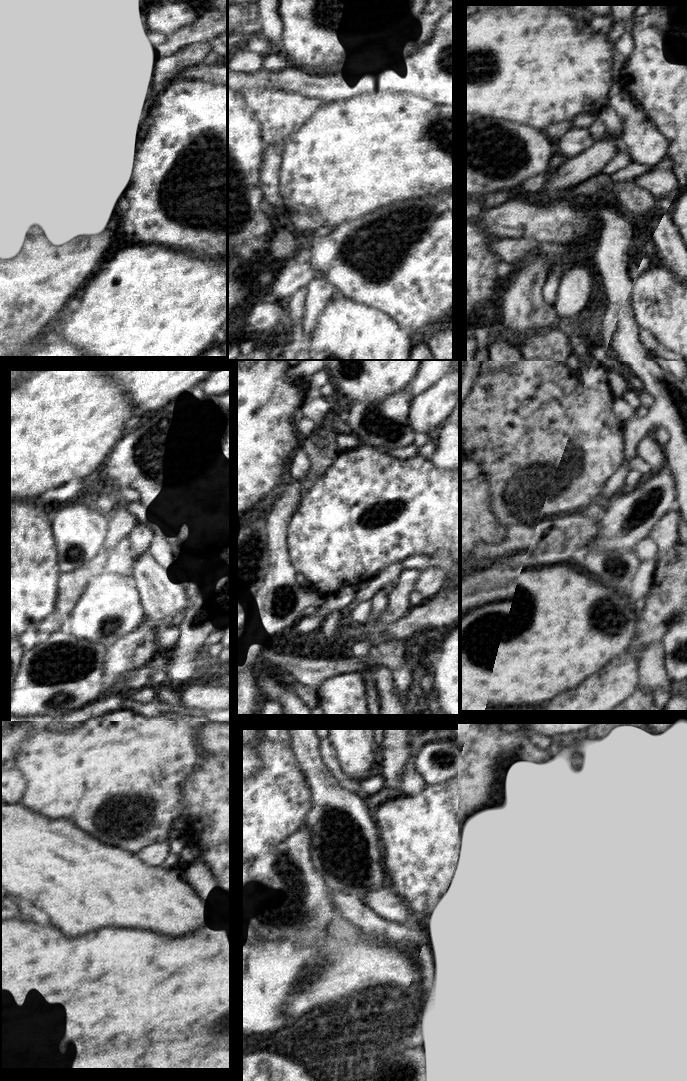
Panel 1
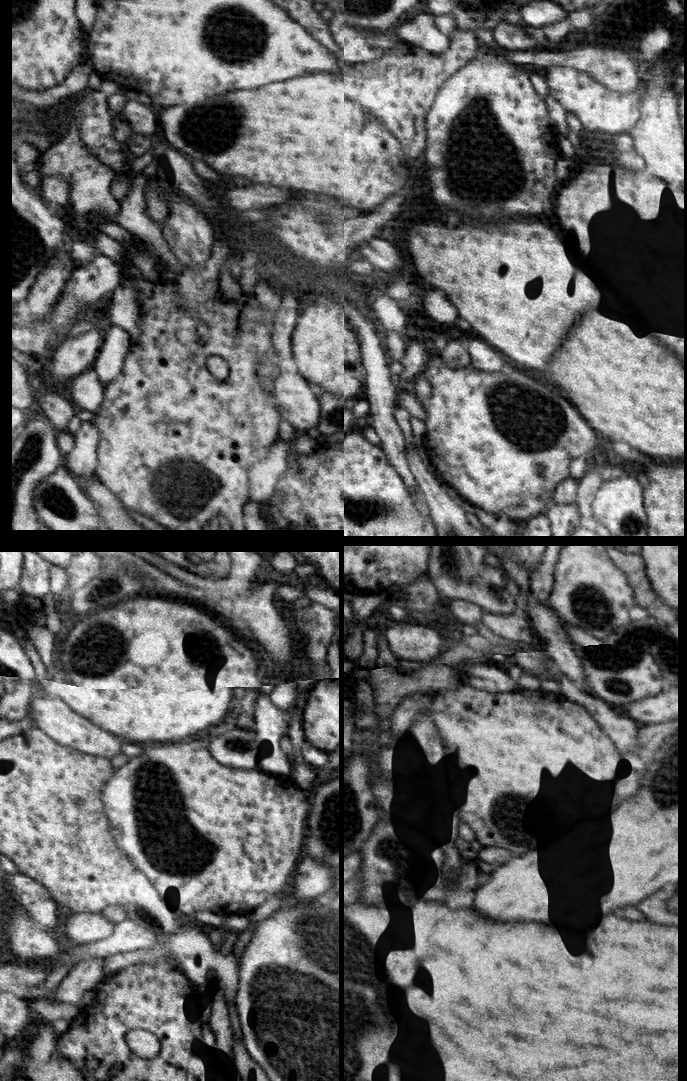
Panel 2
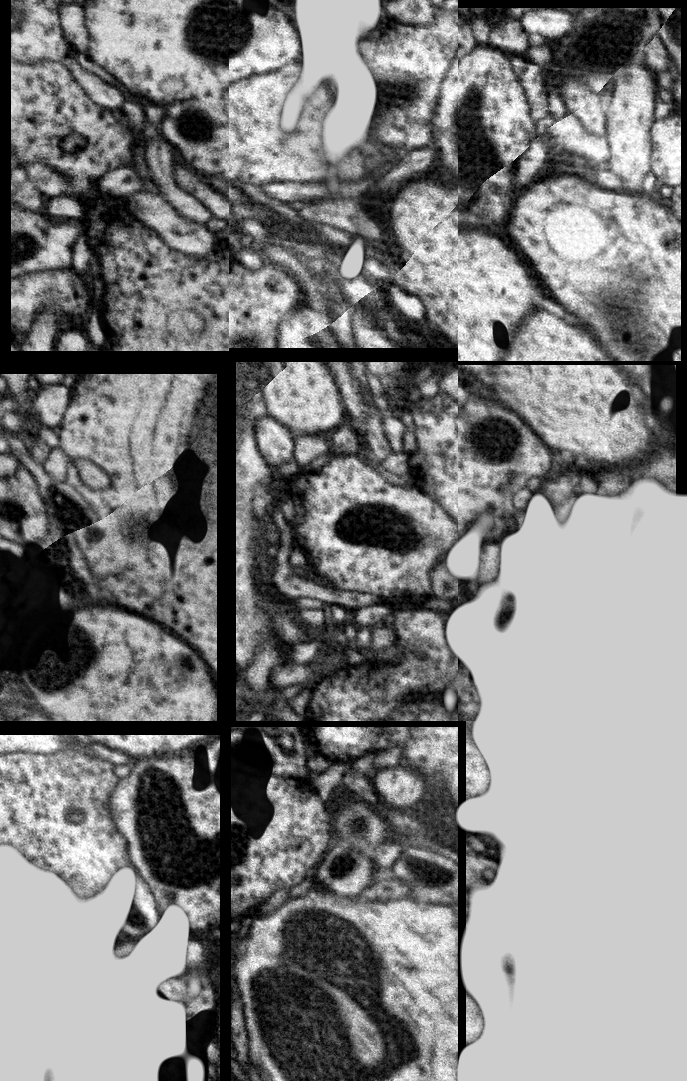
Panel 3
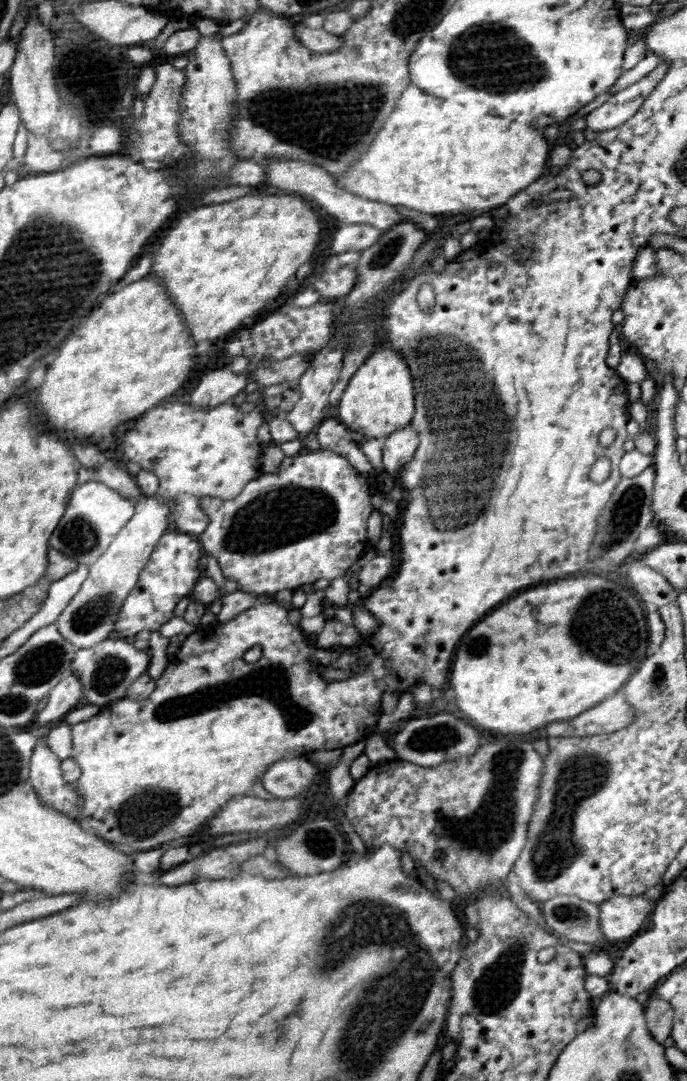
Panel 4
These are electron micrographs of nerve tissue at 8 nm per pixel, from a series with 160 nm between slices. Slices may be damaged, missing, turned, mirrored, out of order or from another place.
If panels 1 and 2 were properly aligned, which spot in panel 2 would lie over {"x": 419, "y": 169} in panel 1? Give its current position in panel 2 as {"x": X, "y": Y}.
{"x": 283, "y": 145}

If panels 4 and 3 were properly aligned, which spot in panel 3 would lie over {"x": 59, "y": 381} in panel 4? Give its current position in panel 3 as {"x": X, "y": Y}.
{"x": 603, "y": 395}

